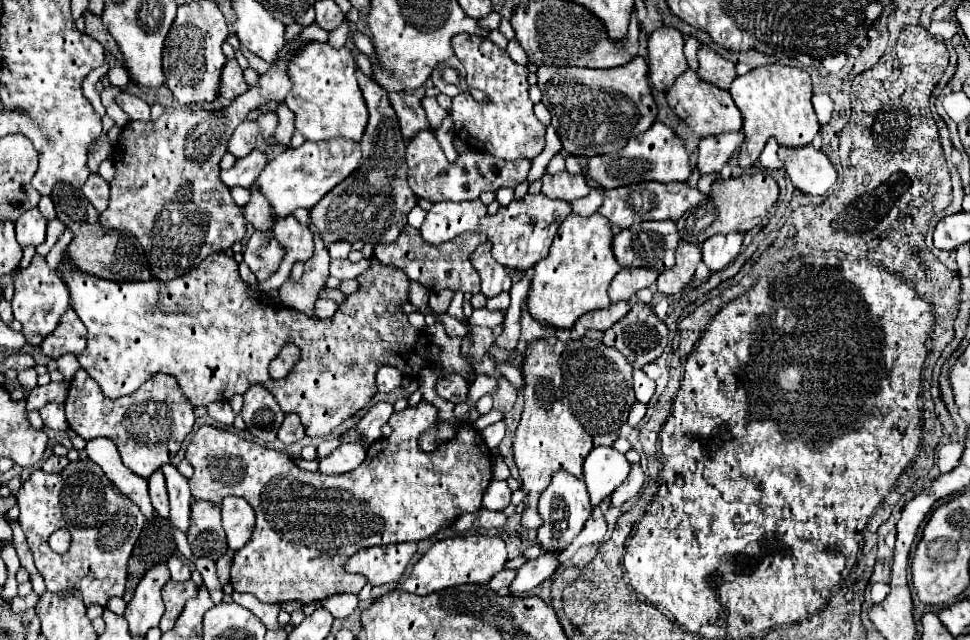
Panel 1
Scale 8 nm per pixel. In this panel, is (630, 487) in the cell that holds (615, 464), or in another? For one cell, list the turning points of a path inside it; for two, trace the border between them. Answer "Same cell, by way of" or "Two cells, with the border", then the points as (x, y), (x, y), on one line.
Two cells, with the border (610, 497), (613, 491), (629, 476), (630, 464)

